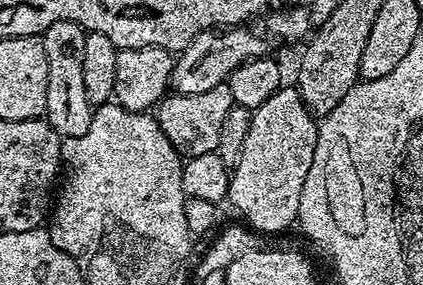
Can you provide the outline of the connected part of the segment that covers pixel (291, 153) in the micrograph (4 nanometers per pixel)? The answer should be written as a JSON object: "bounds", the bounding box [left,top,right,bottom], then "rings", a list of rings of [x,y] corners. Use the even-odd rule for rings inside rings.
{"bounds":[229,87,318,233],"rings":[[[294,87],[278,89],[260,107],[252,112],[252,127],[248,127],[248,135],[244,139],[244,151],[240,151],[240,159],[232,167],[230,174],[229,204],[238,208],[243,222],[251,230],[262,233],[282,233],[291,224],[297,222],[300,211],[300,191],[304,191],[304,179],[308,179],[308,171],[312,167],[312,155],[316,155],[318,142],[318,126],[315,114],[307,109],[302,97]]]}

